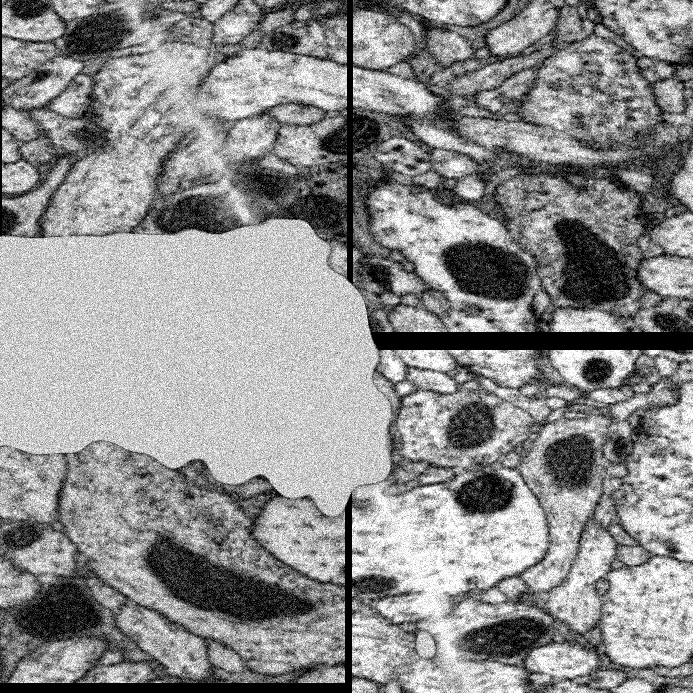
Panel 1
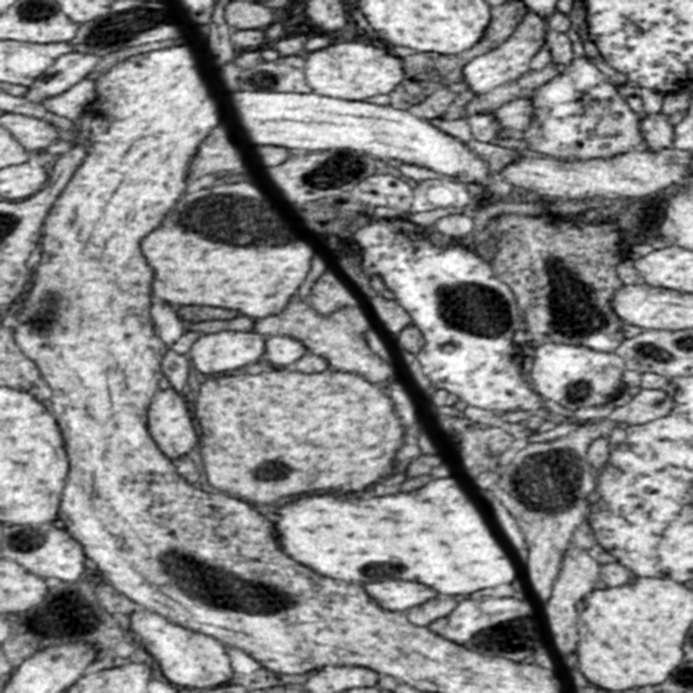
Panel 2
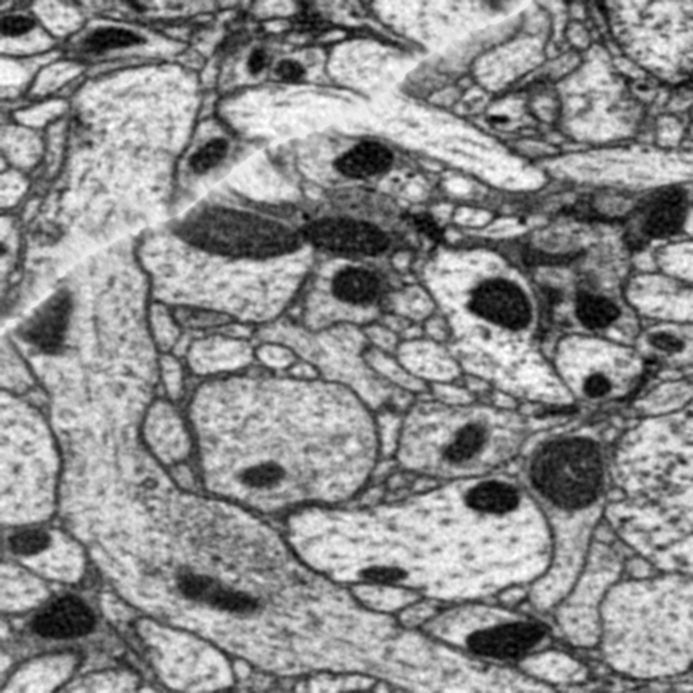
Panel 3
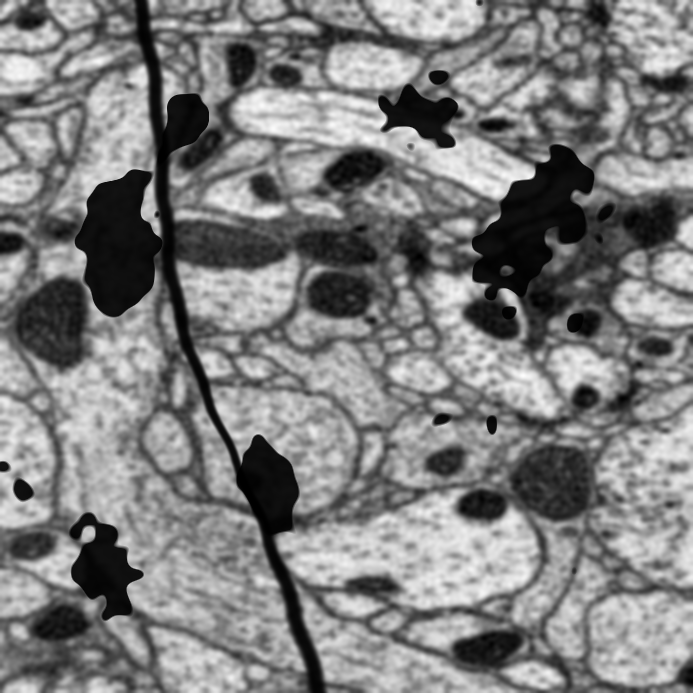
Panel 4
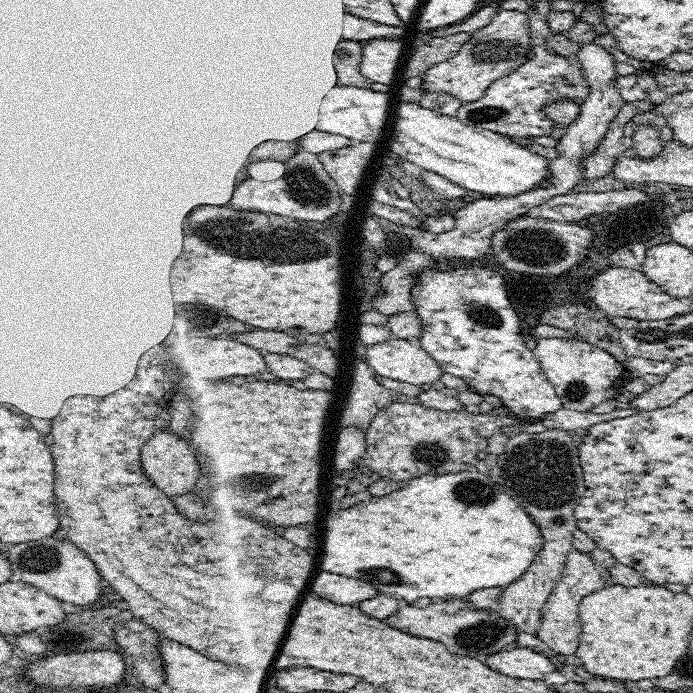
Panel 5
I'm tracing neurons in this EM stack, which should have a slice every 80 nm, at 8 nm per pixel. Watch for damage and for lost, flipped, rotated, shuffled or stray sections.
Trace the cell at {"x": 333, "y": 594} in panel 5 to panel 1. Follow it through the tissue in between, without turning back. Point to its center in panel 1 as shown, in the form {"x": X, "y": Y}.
{"x": 398, "y": 610}

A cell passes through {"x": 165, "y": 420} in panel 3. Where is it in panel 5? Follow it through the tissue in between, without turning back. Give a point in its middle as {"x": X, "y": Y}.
{"x": 168, "y": 462}

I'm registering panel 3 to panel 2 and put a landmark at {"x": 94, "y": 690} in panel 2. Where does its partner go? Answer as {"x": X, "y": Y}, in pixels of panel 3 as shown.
{"x": 94, "y": 689}

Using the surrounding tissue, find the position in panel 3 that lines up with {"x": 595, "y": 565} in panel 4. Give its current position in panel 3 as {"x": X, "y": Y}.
{"x": 607, "y": 559}

